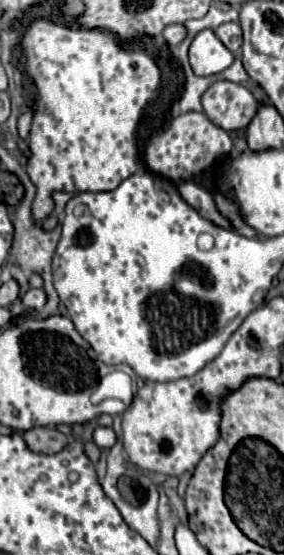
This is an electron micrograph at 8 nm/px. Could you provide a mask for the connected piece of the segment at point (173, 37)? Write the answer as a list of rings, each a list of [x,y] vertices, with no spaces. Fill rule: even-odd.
[[[167,25],[163,37],[167,39],[169,45],[179,45],[187,37],[187,29],[183,25]]]

